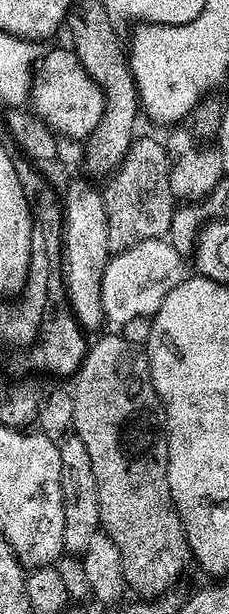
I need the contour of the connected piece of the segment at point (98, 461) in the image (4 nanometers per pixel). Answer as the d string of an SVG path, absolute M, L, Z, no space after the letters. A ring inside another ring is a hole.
M115 334L115 336L103 336L99 341L92 343L87 349L87 357L84 358L83 364L80 366L78 372L75 373L73 377L73 383L75 383L75 392L71 396L71 401L73 402L73 418L71 419L73 425L74 435L81 438L81 442L85 442L85 450L89 450L89 462L93 462L93 478L97 478L97 502L99 503L99 523L101 525L102 531L106 532L109 538L113 538L113 542L117 542L117 550L121 550L121 566L123 567L123 577L127 583L127 588L130 591L135 591L134 594L139 598L159 598L164 595L163 592L166 588L171 588L179 580L179 575L187 568L187 563L190 565L192 563L193 557L191 555L191 548L187 545L187 539L185 538L185 530L183 529L183 523L179 517L179 512L175 508L175 503L171 497L171 491L169 490L169 478L167 477L167 434L165 431L165 417L163 414L163 403L159 400L159 395L157 390L153 386L153 378L151 377L151 367L147 361L146 351L142 347L125 342L125 338L121 334Z

